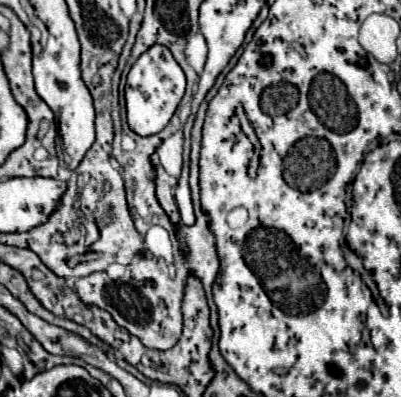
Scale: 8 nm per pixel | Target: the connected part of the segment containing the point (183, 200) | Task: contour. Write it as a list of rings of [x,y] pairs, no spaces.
[[[184,164],[181,176],[175,189],[175,200],[184,225],[194,223],[194,211],[192,211],[192,197],[189,186],[189,164]]]

